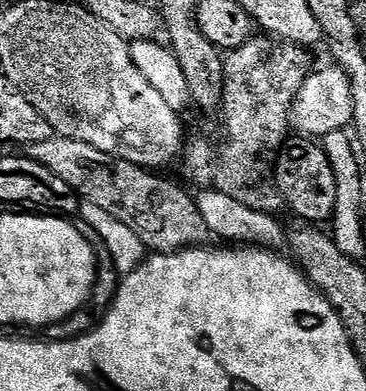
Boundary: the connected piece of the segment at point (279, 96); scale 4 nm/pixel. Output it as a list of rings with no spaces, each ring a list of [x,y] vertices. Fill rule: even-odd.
[[[254,37],[247,40],[239,49],[228,52],[225,61],[225,115],[226,139],[216,147],[205,139],[197,139],[188,144],[183,155],[183,163],[189,166],[189,175],[198,183],[198,188],[212,189],[233,197],[240,205],[259,213],[280,216],[281,191],[277,183],[277,154],[291,132],[293,102],[303,85],[308,81],[310,52],[296,43],[286,43],[283,39]]]

